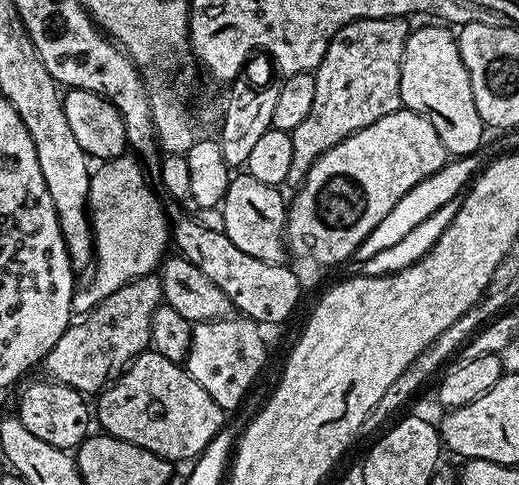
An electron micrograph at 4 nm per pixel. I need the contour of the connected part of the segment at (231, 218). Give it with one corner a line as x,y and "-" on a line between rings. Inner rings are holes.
240,171
229,180
226,195
218,209
224,220
223,233
234,247
238,247
238,251
246,251
246,255
254,255
254,259
275,265
281,264
286,254
288,205
280,192
277,186
262,183
247,171

